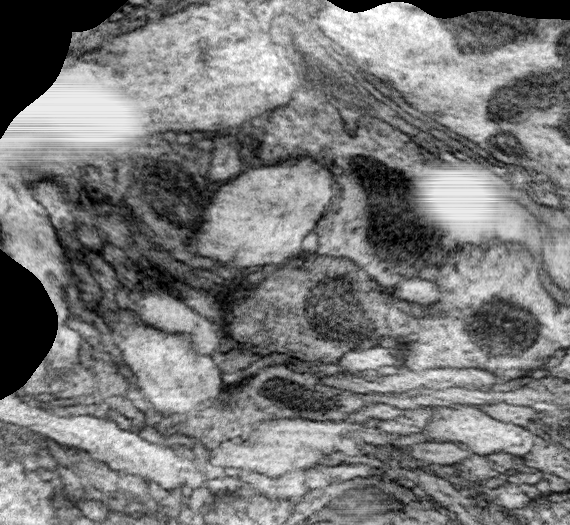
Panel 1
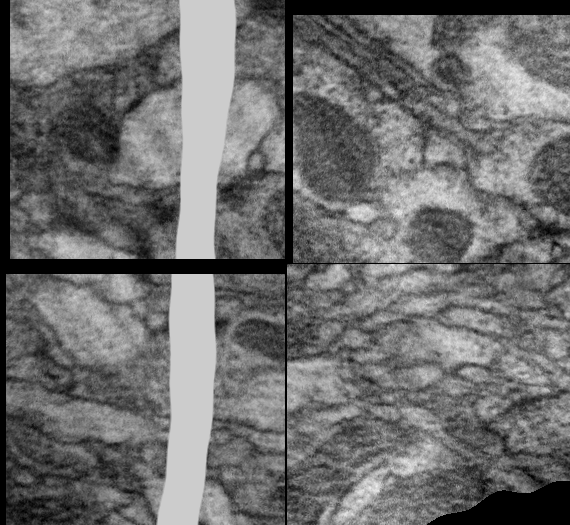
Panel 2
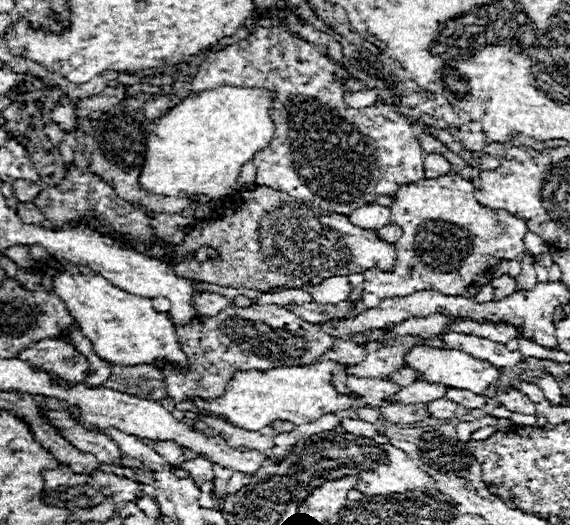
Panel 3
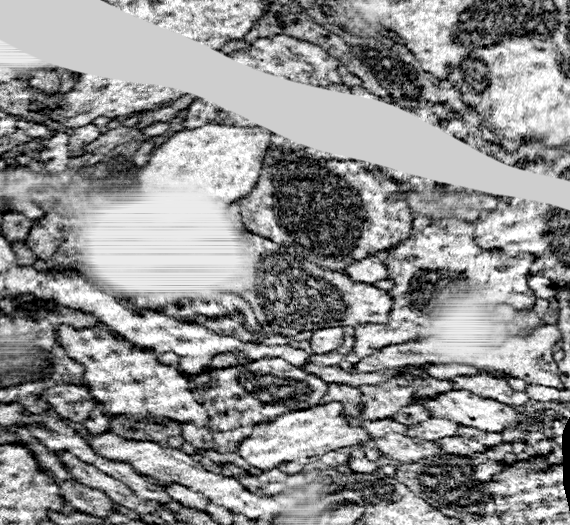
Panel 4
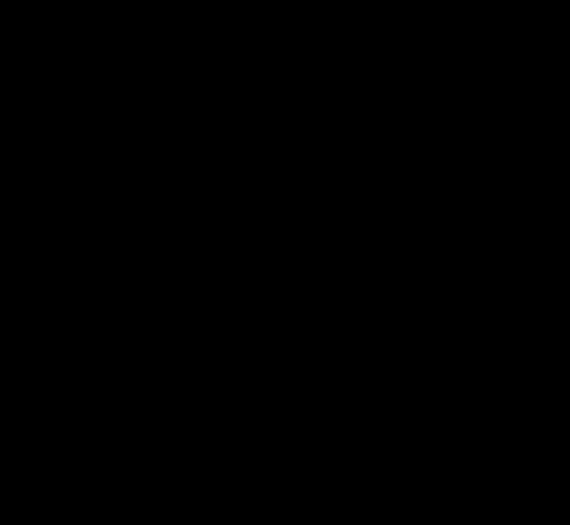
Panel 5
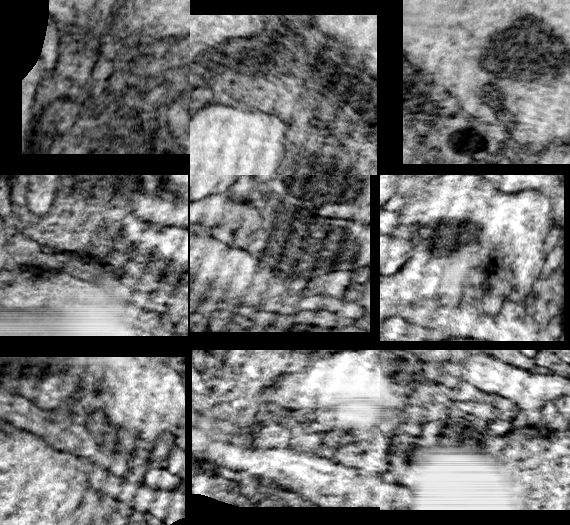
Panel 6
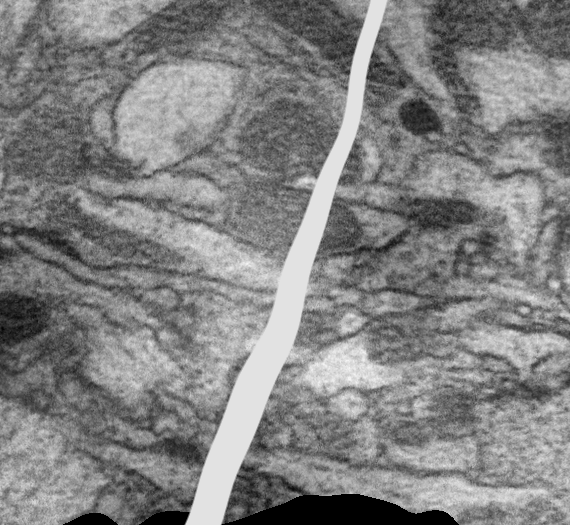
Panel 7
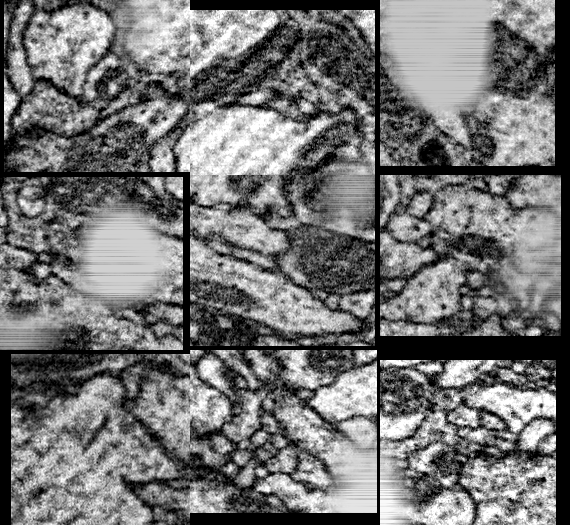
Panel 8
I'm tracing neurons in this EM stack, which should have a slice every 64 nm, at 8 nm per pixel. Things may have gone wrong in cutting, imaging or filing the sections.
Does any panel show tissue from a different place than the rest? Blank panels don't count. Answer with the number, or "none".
none

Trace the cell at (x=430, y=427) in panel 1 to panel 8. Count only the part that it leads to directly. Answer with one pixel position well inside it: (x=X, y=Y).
(x=518, y=407)

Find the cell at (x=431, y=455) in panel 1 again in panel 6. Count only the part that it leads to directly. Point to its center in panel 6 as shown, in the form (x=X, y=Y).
(x=467, y=393)

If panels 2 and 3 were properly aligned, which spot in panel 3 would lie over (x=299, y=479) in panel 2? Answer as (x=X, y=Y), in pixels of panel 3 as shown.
(x=264, y=487)

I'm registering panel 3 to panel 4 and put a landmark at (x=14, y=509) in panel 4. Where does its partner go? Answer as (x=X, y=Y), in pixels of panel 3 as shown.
(x=14, y=473)

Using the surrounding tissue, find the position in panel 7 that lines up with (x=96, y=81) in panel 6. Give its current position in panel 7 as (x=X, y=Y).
(x=12, y=86)

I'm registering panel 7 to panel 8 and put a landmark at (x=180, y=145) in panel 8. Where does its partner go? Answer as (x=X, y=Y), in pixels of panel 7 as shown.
(x=118, y=111)

